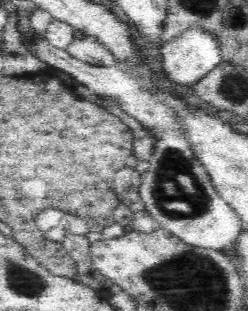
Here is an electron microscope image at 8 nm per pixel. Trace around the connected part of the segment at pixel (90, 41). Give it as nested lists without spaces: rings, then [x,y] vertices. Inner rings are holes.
[[[77,35],[67,50],[80,61],[95,66],[114,66],[117,57],[95,35]]]

